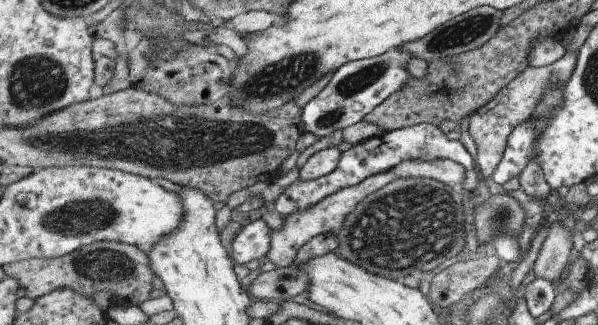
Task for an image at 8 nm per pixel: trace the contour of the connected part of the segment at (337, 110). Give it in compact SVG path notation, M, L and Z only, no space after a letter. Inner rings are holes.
M393 48L386 54L351 62L338 69L328 85L305 107L305 131L314 133L320 139L347 129L351 125L357 125L359 121L364 121L370 113L373 113L393 94L408 86L413 78L409 71L409 63L415 57L416 55L409 50Z

